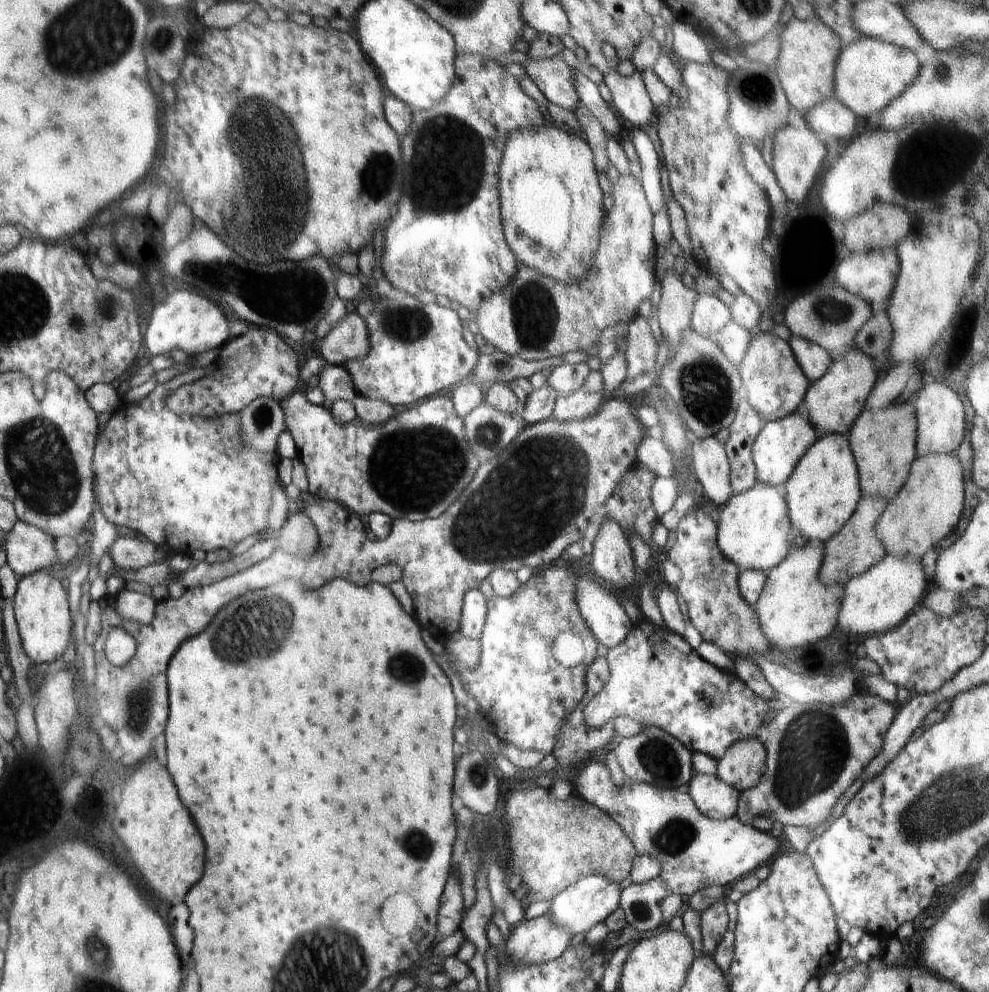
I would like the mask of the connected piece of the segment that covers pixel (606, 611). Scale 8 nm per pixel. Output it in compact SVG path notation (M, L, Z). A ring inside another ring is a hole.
M580 574L576 580L578 610L597 642L606 649L624 642L633 624L617 597L588 574Z

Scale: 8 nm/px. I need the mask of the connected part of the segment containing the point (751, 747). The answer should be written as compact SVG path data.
M762 740L738 741L717 761L716 776L738 792L754 788L762 778L766 759L767 752Z

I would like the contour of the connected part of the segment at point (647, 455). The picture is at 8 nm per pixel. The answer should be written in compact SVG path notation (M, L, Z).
M658 425L646 430L645 435L637 442L636 458L656 477L672 478L675 474L672 455L661 439Z

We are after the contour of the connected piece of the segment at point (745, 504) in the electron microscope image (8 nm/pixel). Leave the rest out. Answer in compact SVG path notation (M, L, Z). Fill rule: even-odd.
M758 482L758 486L732 494L722 507L717 523L717 545L720 552L740 570L761 570L766 574L786 558L790 521L781 489Z

